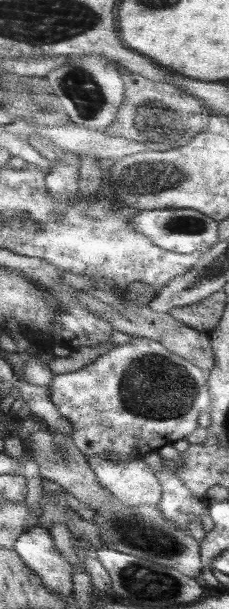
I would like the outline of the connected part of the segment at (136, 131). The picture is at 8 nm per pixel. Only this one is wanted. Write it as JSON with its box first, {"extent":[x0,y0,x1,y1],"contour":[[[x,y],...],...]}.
{"extent":[105,73,213,151],"contour":[[[137,73],[124,74],[122,77],[127,94],[114,123],[105,130],[111,136],[145,143],[153,151],[173,150],[191,142],[197,133],[203,132],[213,115],[199,99],[176,85],[154,81]]]}

